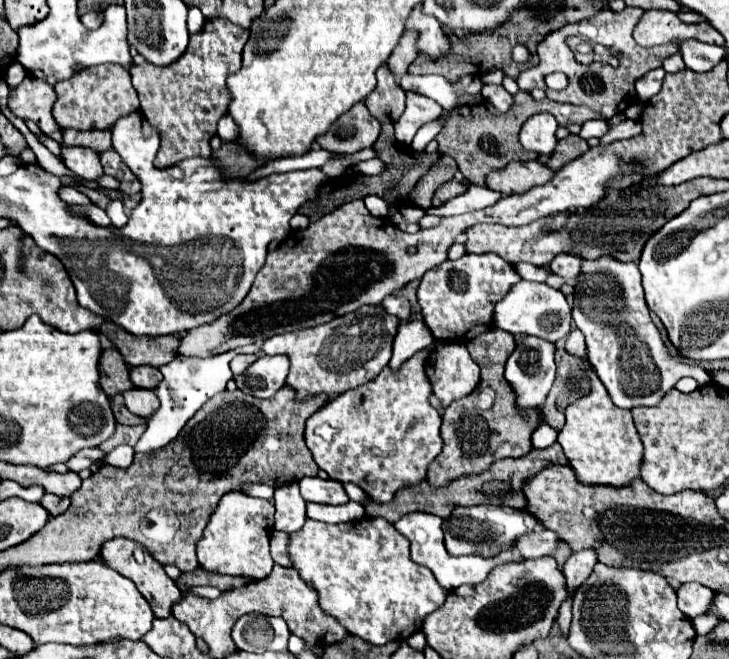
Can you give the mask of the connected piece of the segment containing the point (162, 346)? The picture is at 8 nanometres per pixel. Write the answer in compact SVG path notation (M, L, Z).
M104 320L100 332L116 344L128 366L150 364L160 368L178 356L180 336L130 336L130 332L110 320Z

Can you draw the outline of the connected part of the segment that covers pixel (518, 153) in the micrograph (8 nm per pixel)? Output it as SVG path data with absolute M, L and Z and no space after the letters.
M488 102L460 106L454 112L446 114L442 120L444 126L436 136L436 142L440 146L438 152L452 156L458 162L460 172L476 186L486 186L486 176L490 172L496 172L498 168L504 168L510 162L538 160L538 154L524 150L518 142L518 132L522 128L520 122L514 122L510 118L510 112L496 112L496 108Z

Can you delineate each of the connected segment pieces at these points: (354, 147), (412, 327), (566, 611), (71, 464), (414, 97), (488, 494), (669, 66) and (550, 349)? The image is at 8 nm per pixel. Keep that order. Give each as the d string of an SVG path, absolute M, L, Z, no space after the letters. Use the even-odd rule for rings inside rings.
M356 104L350 112L342 114L330 132L318 136L318 144L336 154L356 154L364 148L372 148L380 136L382 124L368 112L366 104Z
M408 320L406 324L400 324L398 334L394 338L392 360L388 366L392 370L398 370L408 358L428 348L432 342L434 342L434 336L430 336L430 328L426 328L422 320Z
M566 600L560 607L557 621L564 636L568 636L572 620L572 600Z
M84 448L80 450L76 456L72 456L66 464L72 472L80 472L84 468L92 468L92 466L100 466L102 460L106 458L106 454L100 448Z
M406 92L406 110L400 116L396 126L396 140L404 146L410 146L414 134L420 126L430 120L436 120L442 114L442 106L434 104L434 100L426 96L418 96L418 92Z
M554 444L554 446L544 448L544 450L530 450L522 458L504 458L504 460L498 460L498 464L492 464L482 474L456 478L446 488L432 488L424 480L422 484L416 484L416 486L408 486L408 488L398 490L396 496L394 496L394 500L388 502L388 504L378 504L378 502L370 500L364 508L366 508L366 514L368 516L382 516L388 522L396 522L396 518L400 518L400 516L404 516L408 512L414 512L414 510L426 510L426 512L432 512L436 516L448 518L450 512L456 506L474 506L474 504L498 504L498 506L512 506L512 508L524 510L526 508L526 496L524 496L524 490L522 488L524 488L526 480L534 478L540 470L548 468L548 464L568 464L568 460L566 460L560 444Z
M680 52L666 58L662 63L662 67L666 73L680 72L686 68Z
M524 336L512 356L506 362L506 380L512 384L514 392L518 394L518 406L520 408L542 408L548 396L548 390L556 378L556 344L550 344L550 340L542 340L536 336Z

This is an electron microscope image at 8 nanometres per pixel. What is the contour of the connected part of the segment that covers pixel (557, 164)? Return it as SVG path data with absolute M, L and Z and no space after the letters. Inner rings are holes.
M570 134L568 138L564 138L564 140L558 142L558 146L556 146L556 150L552 152L552 158L548 160L546 166L550 166L552 170L558 170L558 168L562 168L562 164L568 164L568 162L560 162L560 160L576 160L576 158L582 156L588 148L590 148L590 146L588 146L588 142L586 142L584 138Z

